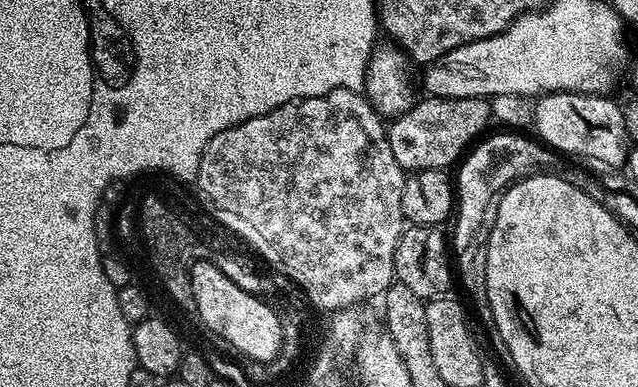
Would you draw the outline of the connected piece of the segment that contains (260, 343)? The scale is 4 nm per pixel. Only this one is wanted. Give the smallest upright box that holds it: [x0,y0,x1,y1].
[190,260,278,358]

